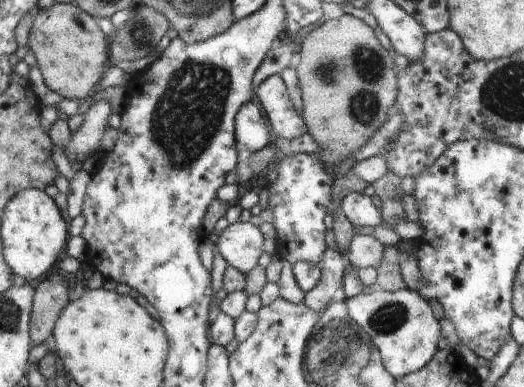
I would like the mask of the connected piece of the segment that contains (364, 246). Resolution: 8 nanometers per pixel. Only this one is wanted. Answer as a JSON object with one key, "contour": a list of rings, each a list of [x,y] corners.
{"contour":[[[355,235],[347,248],[347,259],[355,269],[367,267],[377,269],[381,264],[383,250],[384,245],[374,236]]]}

